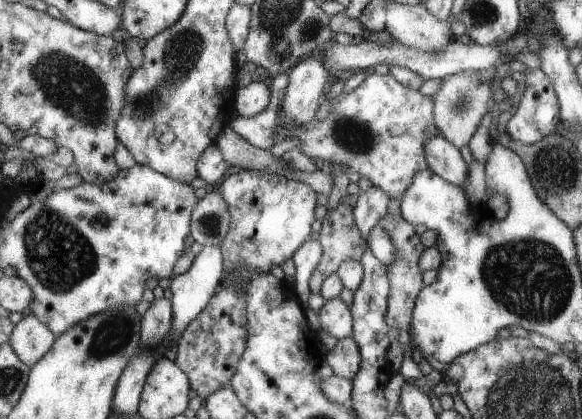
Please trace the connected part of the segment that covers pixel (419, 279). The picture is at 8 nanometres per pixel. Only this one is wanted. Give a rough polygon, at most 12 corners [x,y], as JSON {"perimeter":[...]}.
{"perimeter":[[403,215],[380,223],[397,246],[388,265],[391,282],[387,321],[412,327],[426,250]]}

